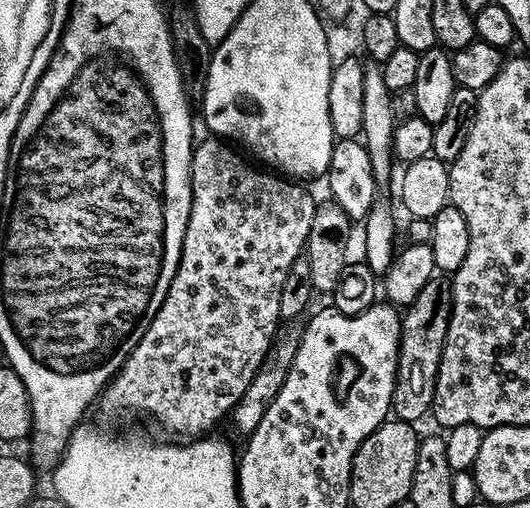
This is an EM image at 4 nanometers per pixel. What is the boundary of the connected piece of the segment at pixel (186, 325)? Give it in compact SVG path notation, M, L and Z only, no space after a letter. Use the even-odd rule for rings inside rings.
M207 137L203 144L196 146L191 153L191 216L185 229L183 238L183 252L179 258L179 268L165 293L165 301L161 301L161 309L149 321L141 341L127 354L123 367L111 378L110 383L103 388L97 407L108 411L111 415L148 415L156 419L171 435L187 435L183 437L199 437L210 427L226 420L234 407L241 400L242 395L253 381L258 366L265 358L273 341L275 330L281 322L279 318L279 302L281 301L281 285L285 285L285 277L295 259L300 258L301 248L309 237L309 225L313 225L313 213L316 200L306 191L306 186L296 185L286 178L272 172L260 169L257 171L243 163L243 159L234 151L234 146L228 145L222 138Z

